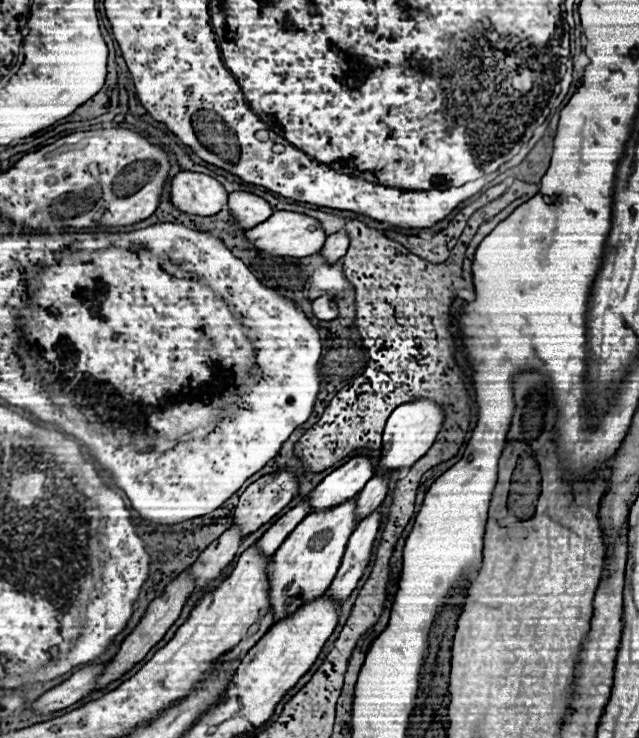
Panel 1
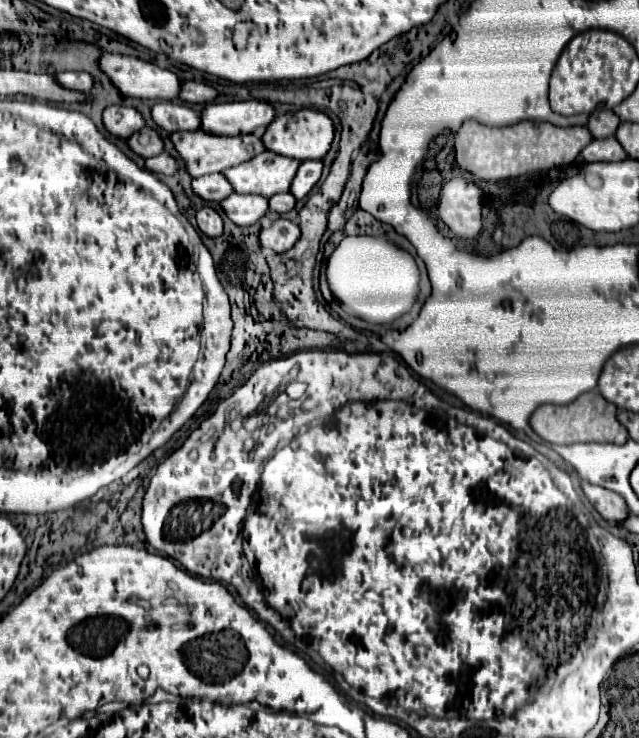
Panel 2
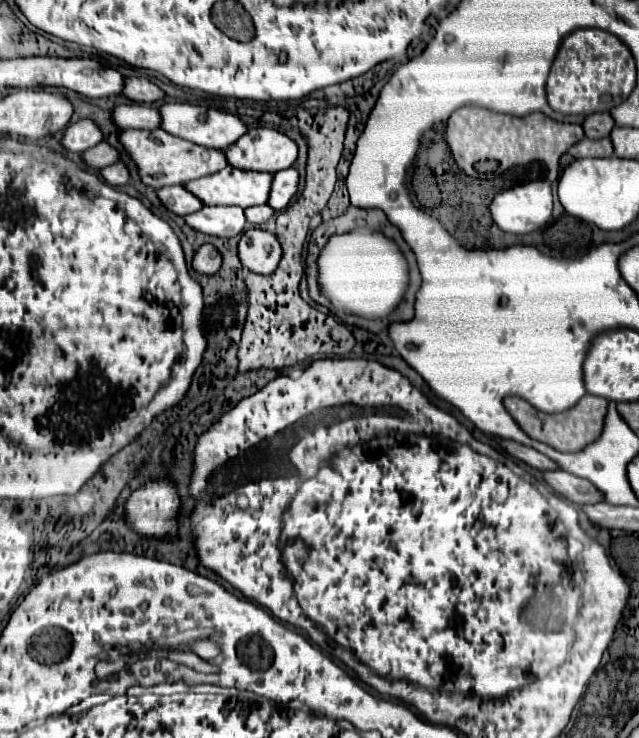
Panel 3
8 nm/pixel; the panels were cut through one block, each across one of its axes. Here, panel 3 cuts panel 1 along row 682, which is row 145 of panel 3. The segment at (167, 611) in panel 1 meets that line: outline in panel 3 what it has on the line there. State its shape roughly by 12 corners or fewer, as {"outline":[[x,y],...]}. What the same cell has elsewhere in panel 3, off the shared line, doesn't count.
{"outline":[[108,142],[92,146],[80,156],[86,166],[100,170],[118,162]]}

